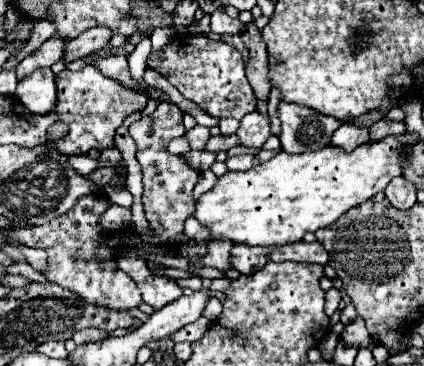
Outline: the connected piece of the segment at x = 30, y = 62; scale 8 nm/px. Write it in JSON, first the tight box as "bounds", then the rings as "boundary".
{"bounds":[16,35,64,79],"boundary":[[[52,35],[36,53],[28,55],[18,67],[16,67],[16,77],[24,79],[30,73],[34,73],[36,69],[44,69],[44,67],[52,67],[56,61],[60,61],[64,53],[64,41],[56,35]]]}

